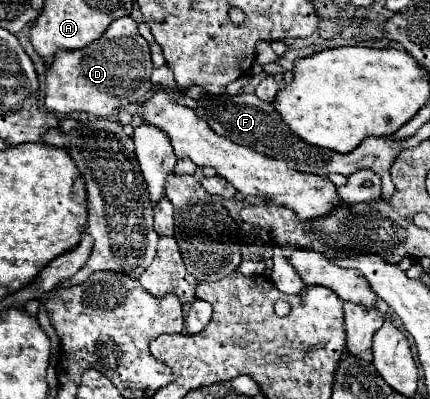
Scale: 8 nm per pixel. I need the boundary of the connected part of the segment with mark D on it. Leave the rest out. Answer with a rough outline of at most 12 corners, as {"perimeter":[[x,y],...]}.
{"perimeter":[[131,16],[47,70],[53,112],[143,102],[153,62]]}

